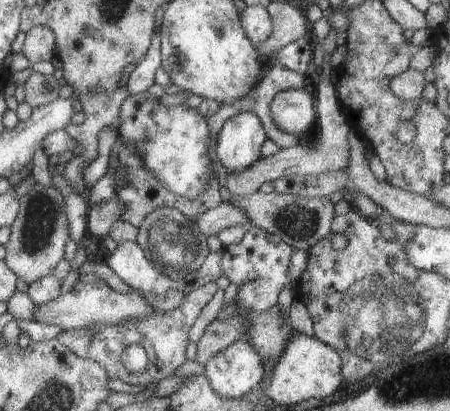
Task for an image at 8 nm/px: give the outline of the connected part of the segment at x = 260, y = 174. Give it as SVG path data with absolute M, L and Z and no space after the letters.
M333 51L324 54L324 60L321 64L322 72L317 82L317 120L322 133L317 140L309 144L298 144L279 150L273 156L260 159L249 170L241 172L228 172L225 182L227 190L232 195L247 195L259 191L259 187L264 182L273 182L280 176L288 174L296 175L318 175L327 171L340 171L347 168L349 164L349 131L351 124L346 121L346 116L342 113L337 93L335 94L335 83L332 80L335 68L331 66L331 57Z

